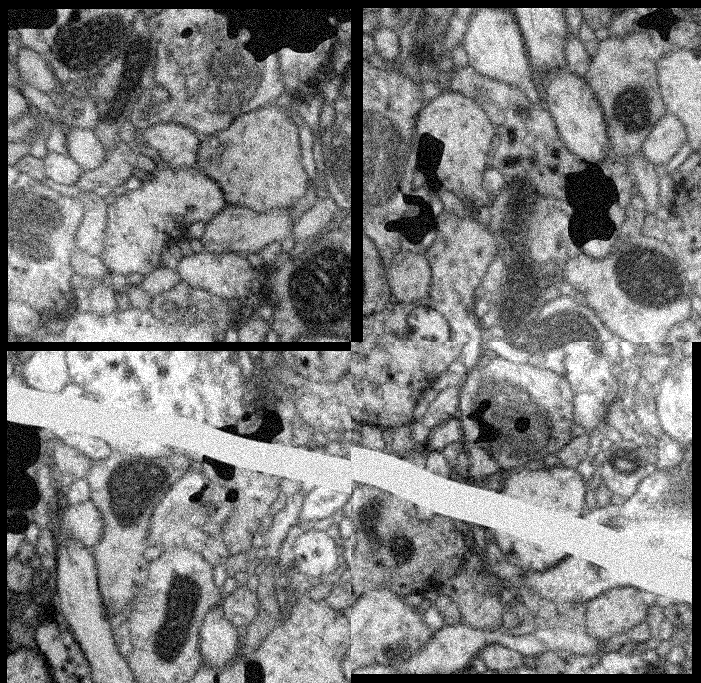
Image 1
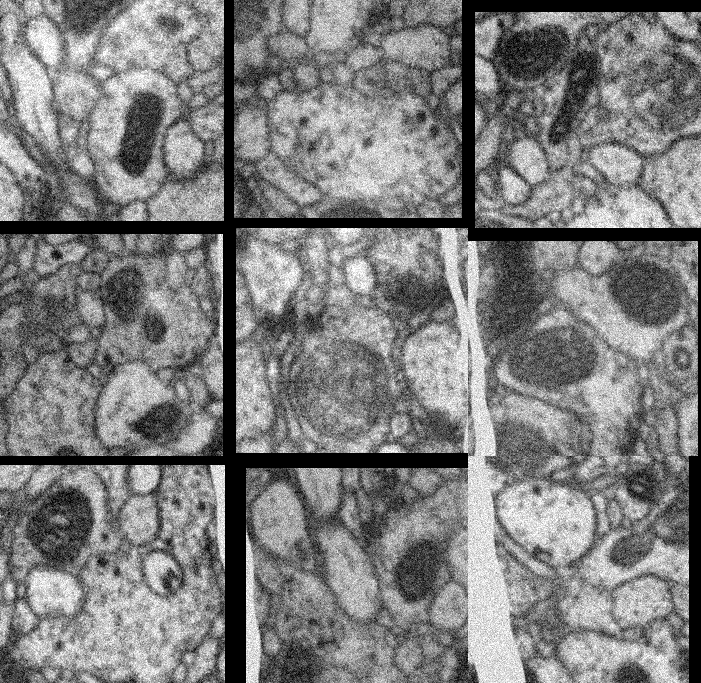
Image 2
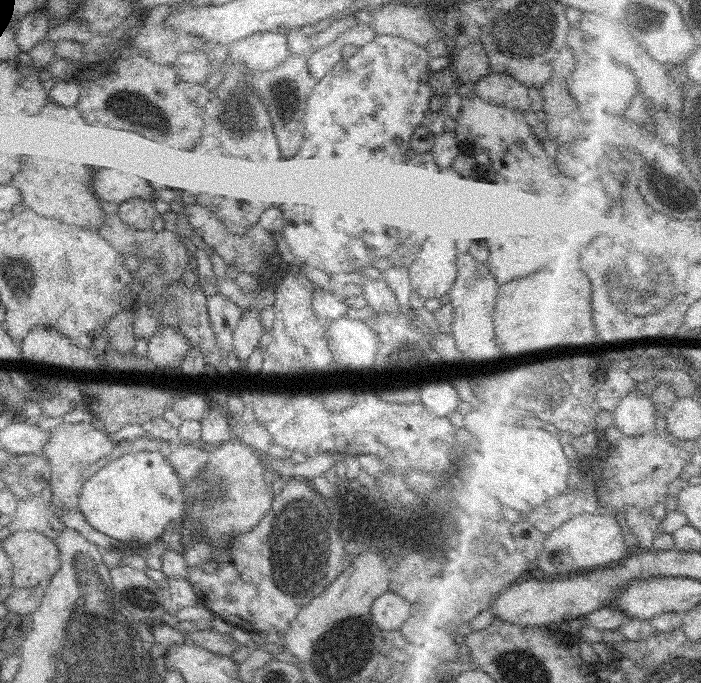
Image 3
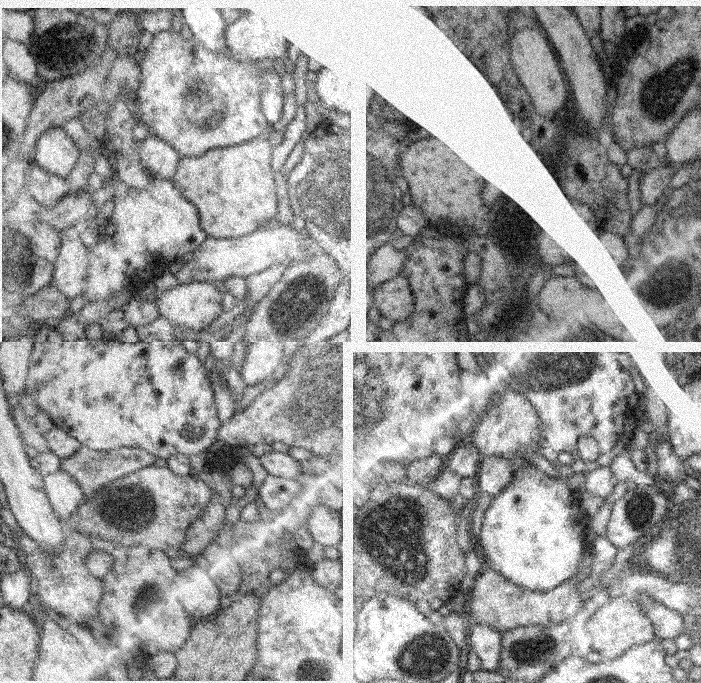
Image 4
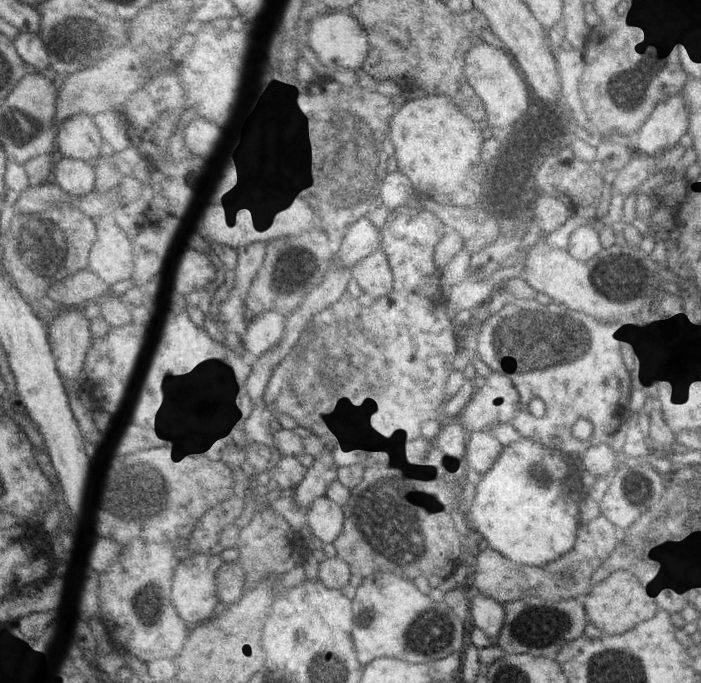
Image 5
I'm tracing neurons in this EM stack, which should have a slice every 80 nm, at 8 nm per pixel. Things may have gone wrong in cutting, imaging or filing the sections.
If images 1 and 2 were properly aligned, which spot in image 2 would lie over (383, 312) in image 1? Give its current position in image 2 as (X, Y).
(116, 555)

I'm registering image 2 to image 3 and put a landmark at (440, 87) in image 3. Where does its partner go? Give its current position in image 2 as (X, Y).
(313, 73)

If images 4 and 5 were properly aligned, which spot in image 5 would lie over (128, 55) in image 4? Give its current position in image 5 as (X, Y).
(159, 46)

